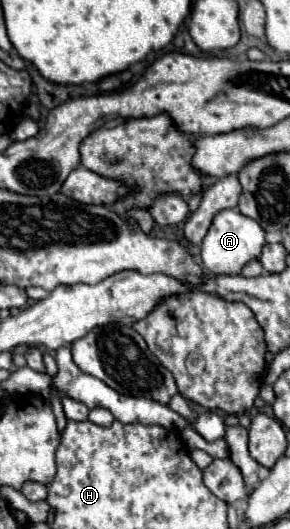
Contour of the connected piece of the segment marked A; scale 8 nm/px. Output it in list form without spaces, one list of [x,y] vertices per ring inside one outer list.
[[[220,210],[214,216],[214,222],[206,234],[206,238],[202,240],[202,264],[208,272],[216,274],[216,276],[234,276],[242,270],[244,264],[248,264],[250,260],[256,260],[262,252],[266,244],[266,232],[262,230],[262,226],[258,226],[258,222],[254,222],[252,218],[246,218],[240,210]]]

